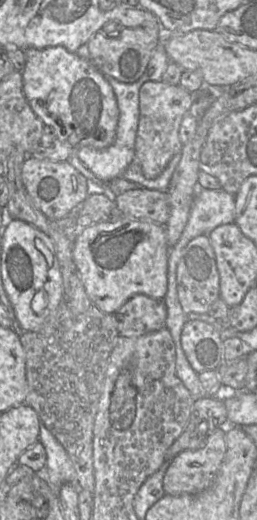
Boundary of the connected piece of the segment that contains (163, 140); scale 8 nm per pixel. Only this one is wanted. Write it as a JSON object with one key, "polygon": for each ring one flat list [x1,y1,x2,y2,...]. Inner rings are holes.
{"polygon":[[147,81,139,90,139,121,135,139,135,160,146,177,156,179,166,169,172,158,191,140,198,119,187,114,195,99,191,92,161,81]]}

